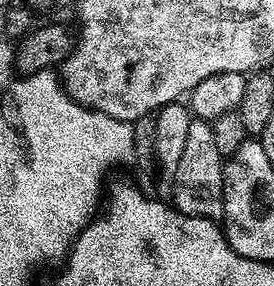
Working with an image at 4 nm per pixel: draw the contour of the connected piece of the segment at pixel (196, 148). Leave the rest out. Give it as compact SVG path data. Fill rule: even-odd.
M192 120L186 132L185 148L176 170L170 174L172 180L171 205L187 218L220 220L224 216L224 167L225 159L214 144L214 132L207 122Z

